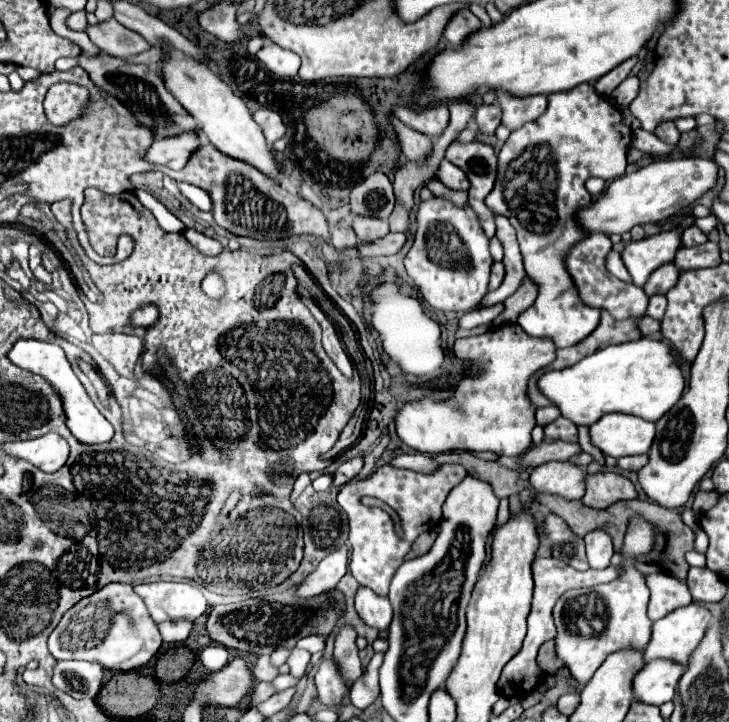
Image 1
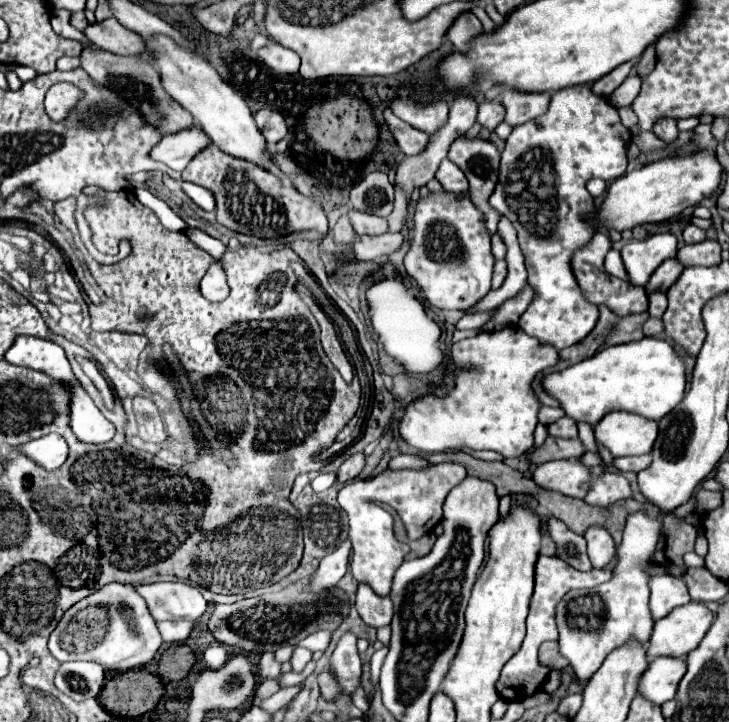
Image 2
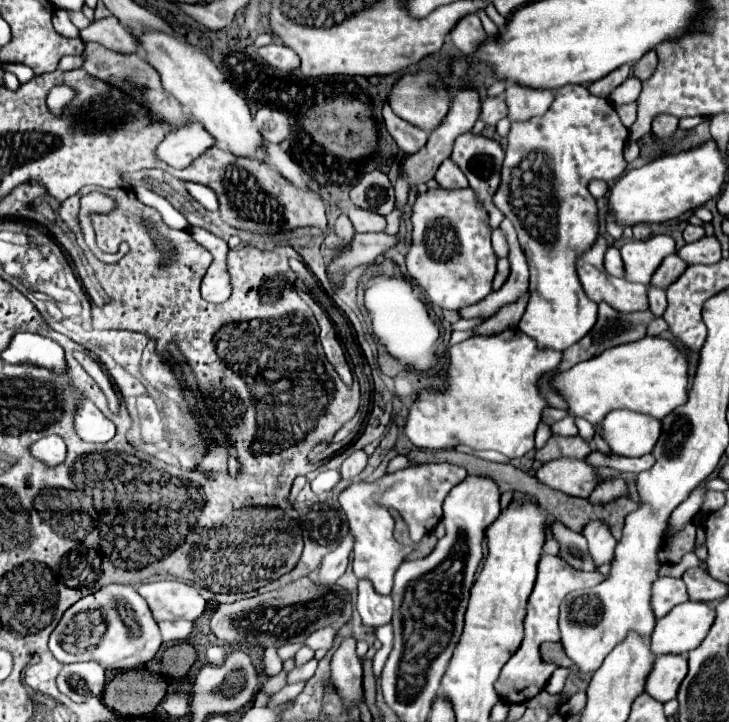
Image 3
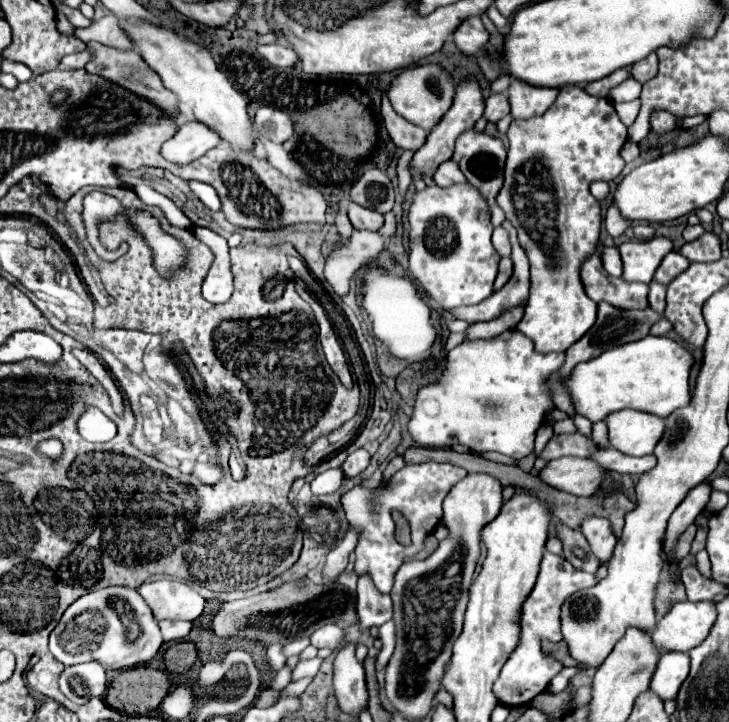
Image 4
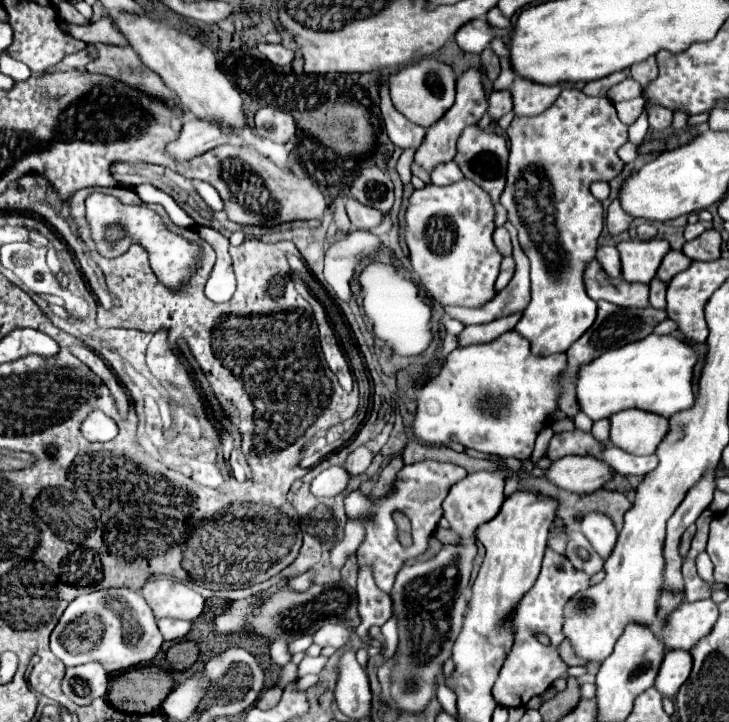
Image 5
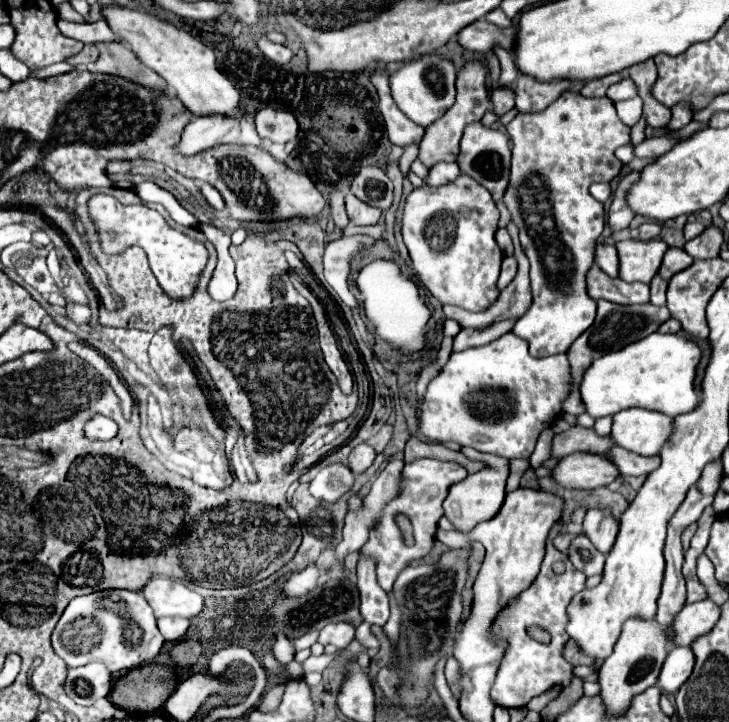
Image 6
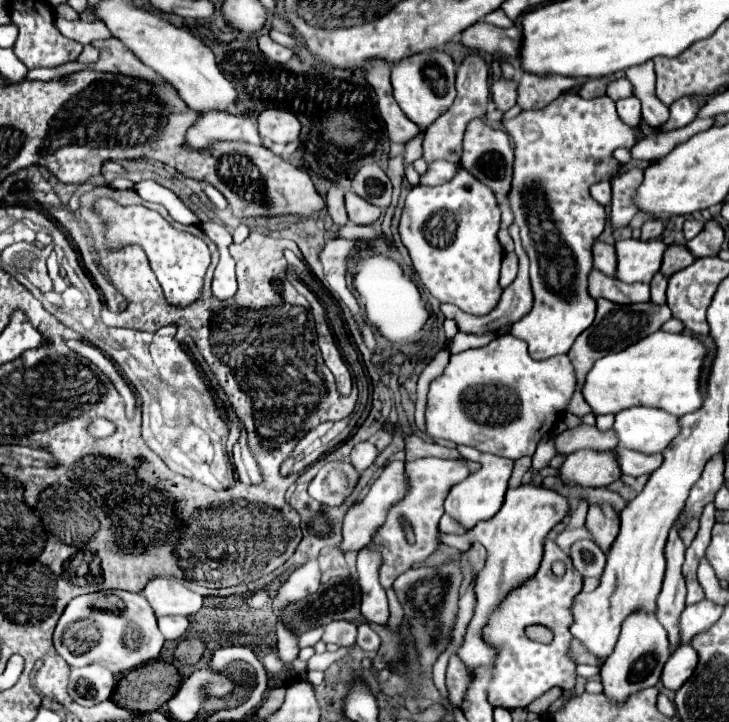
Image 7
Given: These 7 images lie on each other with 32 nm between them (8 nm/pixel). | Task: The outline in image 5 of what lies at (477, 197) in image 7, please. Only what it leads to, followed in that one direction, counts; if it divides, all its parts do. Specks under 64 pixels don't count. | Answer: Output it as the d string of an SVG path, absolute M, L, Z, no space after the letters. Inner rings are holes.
M462 178L448 186L424 186L422 190L414 190L406 208L406 226L404 240L410 250L412 272L418 276L424 290L442 306L464 306L464 308L480 308L496 296L494 282L500 272L502 254L492 242L494 234L494 204L476 182Z

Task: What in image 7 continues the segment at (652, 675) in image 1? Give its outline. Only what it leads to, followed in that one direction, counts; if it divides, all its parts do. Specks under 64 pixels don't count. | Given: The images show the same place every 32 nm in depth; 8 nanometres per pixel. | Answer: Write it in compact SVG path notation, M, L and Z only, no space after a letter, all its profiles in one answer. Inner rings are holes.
M682 644L680 648L676 648L662 672L664 688L678 690L692 676L696 664L698 664L698 652L690 644Z

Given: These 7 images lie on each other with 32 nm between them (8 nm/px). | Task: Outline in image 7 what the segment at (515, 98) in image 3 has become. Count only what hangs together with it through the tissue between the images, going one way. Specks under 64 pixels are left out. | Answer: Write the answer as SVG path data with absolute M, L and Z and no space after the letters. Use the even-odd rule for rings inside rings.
M524 72L518 86L518 104L524 110L542 108L562 92L584 84L586 80L590 78L568 78L568 76L552 76L552 74L538 76L538 74Z

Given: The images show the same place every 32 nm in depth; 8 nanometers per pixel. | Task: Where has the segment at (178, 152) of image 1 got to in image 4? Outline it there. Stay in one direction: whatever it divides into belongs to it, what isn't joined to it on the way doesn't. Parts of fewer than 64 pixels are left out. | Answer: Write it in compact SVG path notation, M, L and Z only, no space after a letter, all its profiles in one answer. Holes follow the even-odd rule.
M190 120L182 124L178 134L162 146L162 156L174 164L188 164L220 142L220 136L212 128L208 130L202 122Z

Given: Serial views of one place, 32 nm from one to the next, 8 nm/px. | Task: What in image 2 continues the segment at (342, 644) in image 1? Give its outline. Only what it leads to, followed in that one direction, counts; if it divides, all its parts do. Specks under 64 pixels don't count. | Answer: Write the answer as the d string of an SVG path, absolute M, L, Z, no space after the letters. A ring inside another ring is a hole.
M344 634L330 658L332 674L336 676L336 682L342 688L342 694L352 696L356 688L360 686L360 676L362 676L362 662L356 650L356 636L354 634Z

